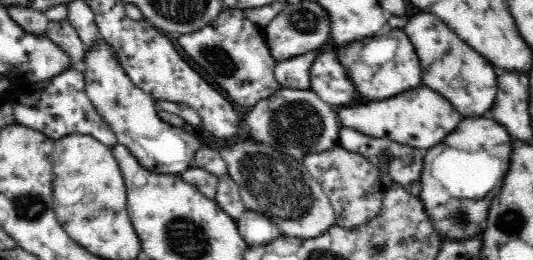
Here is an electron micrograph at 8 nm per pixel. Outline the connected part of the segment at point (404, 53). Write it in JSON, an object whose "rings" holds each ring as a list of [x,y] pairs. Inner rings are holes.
{"rings":[[[393,30],[391,36],[395,36],[395,38],[389,38],[389,36],[360,38],[358,41],[343,43],[335,48],[339,62],[349,70],[347,72],[349,78],[351,78],[359,92],[359,97],[364,102],[375,101],[375,98],[385,100],[385,98],[397,96],[405,90],[417,88],[421,84],[421,68],[419,68],[419,58],[415,54],[413,44],[409,42],[409,38],[401,30]],[[395,46],[397,46],[397,52],[395,52]],[[393,54],[395,54],[395,58],[391,62],[387,62]],[[379,64],[383,64],[383,66],[379,66]]]}

